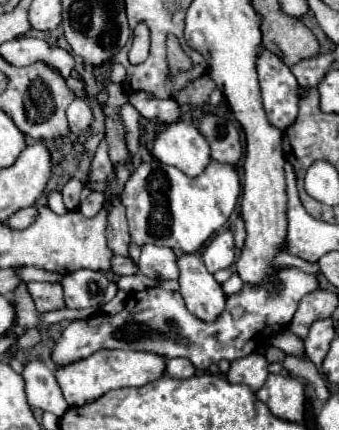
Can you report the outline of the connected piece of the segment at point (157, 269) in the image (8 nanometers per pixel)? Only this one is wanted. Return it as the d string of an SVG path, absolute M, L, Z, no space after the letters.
M153 244L143 246L137 266L139 266L139 272L149 278L157 278L157 280L179 278L177 254L165 246L153 246Z

